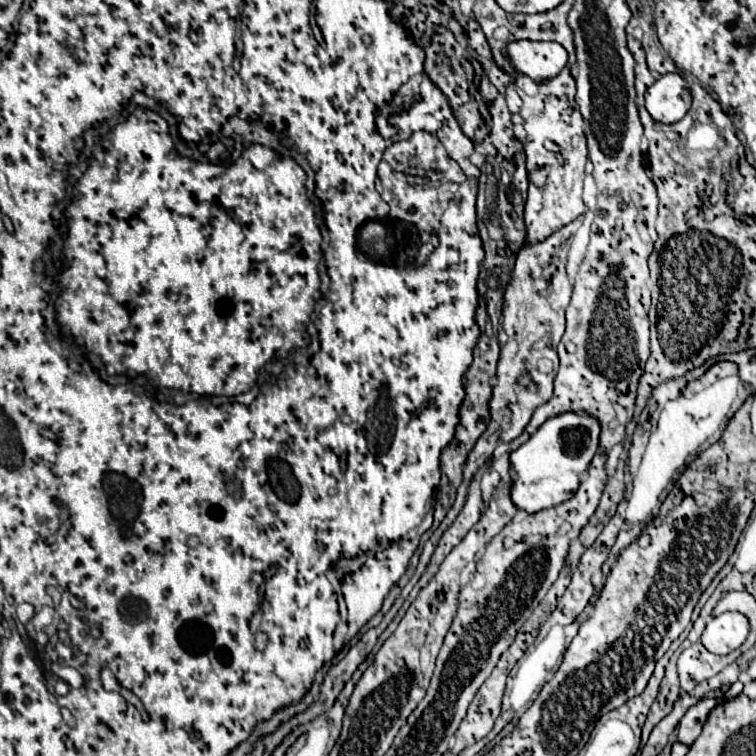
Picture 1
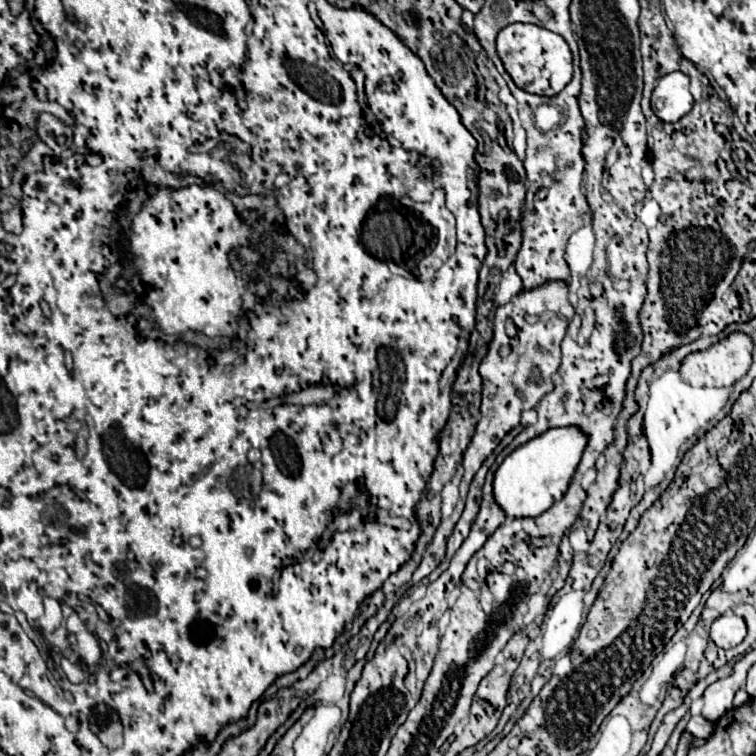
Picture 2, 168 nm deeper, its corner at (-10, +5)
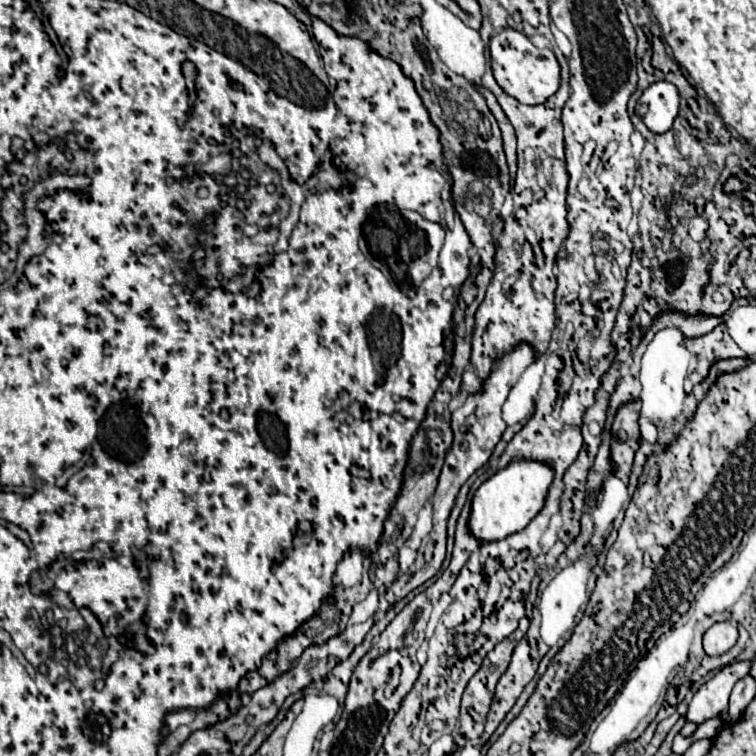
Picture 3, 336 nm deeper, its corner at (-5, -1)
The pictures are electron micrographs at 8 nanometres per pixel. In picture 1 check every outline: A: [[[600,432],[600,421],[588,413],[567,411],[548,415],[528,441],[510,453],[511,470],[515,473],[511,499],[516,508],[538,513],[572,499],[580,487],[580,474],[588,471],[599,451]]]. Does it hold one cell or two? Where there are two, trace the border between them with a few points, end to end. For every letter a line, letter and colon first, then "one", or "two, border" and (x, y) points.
A: one

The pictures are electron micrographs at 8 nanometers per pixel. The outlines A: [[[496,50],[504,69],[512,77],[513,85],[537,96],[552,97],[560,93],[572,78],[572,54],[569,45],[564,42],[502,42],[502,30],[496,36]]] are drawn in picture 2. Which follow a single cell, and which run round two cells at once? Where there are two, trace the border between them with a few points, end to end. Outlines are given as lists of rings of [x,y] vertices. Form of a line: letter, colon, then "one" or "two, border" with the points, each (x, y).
A: one

